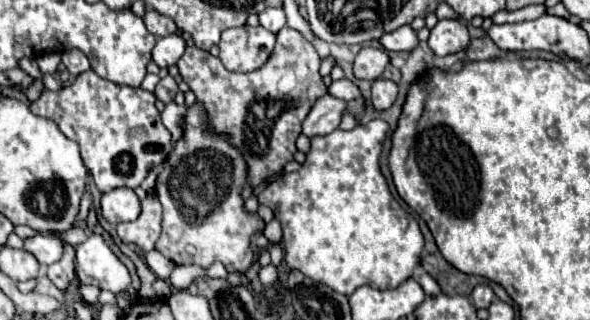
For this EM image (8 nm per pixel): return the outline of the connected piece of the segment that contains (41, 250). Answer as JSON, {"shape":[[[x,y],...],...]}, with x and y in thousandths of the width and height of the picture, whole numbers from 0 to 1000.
{"shape":[[[59,734],[42,747],[42,784],[56,791],[59,809],[69,828],[86,828],[107,797],[107,759],[97,741],[80,741],[80,734]]]}

